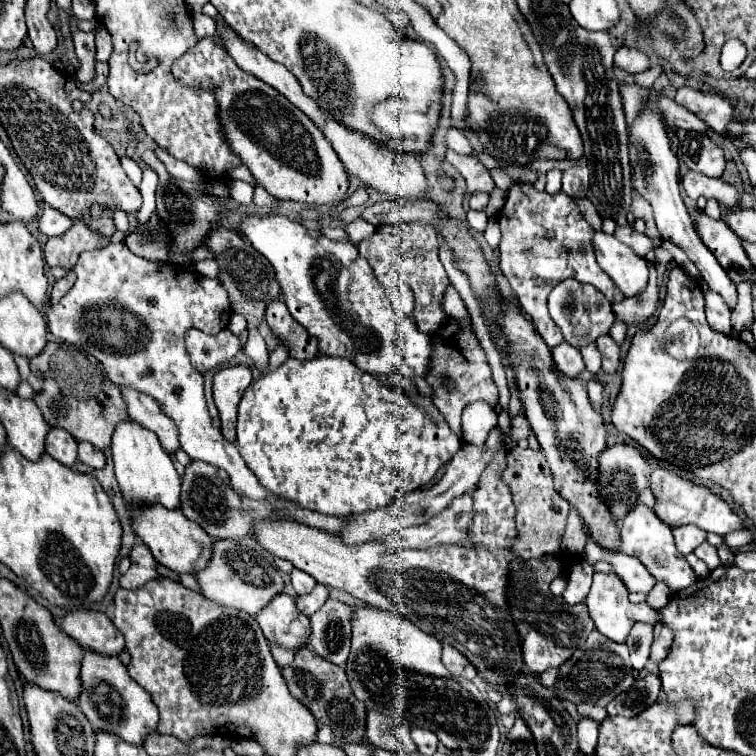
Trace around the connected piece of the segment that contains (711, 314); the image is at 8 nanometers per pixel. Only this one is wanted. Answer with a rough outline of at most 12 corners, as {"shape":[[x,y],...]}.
{"shape":[[717,293],[705,295],[709,325],[719,333],[731,331],[731,309]]}

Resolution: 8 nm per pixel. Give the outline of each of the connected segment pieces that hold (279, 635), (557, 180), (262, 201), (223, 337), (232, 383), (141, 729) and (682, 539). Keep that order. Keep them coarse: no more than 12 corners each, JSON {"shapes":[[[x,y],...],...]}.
{"shapes":[[[287,593],[255,615],[263,635],[291,651],[309,639],[309,619]],[[551,169],[547,173],[547,193],[561,189],[561,171]],[[255,187],[253,203],[259,207],[273,205],[275,199],[263,189]],[[227,327],[217,335],[187,331],[191,363],[205,373],[235,357],[241,339]],[[227,367],[213,377],[221,431],[235,441],[237,405],[251,385],[249,367]],[[83,649],[77,705],[133,745],[157,729],[119,657]],[[681,525],[675,543],[681,553],[693,553],[705,541],[695,525]]]}

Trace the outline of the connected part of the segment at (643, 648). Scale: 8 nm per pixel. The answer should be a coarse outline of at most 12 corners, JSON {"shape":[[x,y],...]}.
{"shape":[[635,623],[625,645],[631,665],[643,669],[653,643],[653,627]]}

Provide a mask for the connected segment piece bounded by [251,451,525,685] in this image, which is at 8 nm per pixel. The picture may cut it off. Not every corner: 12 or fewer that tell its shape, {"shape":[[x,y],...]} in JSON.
{"shape":[[481,475],[463,547],[347,545],[287,519],[251,537],[403,615],[489,683],[525,667],[505,597],[515,505]]}

